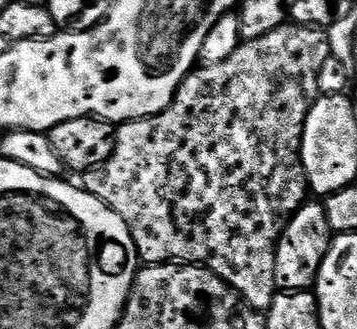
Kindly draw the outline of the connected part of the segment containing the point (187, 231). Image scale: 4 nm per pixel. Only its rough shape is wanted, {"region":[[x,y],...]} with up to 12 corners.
{"region":[[284,23],[200,64],[78,174],[140,262],[255,309],[339,81]]}

